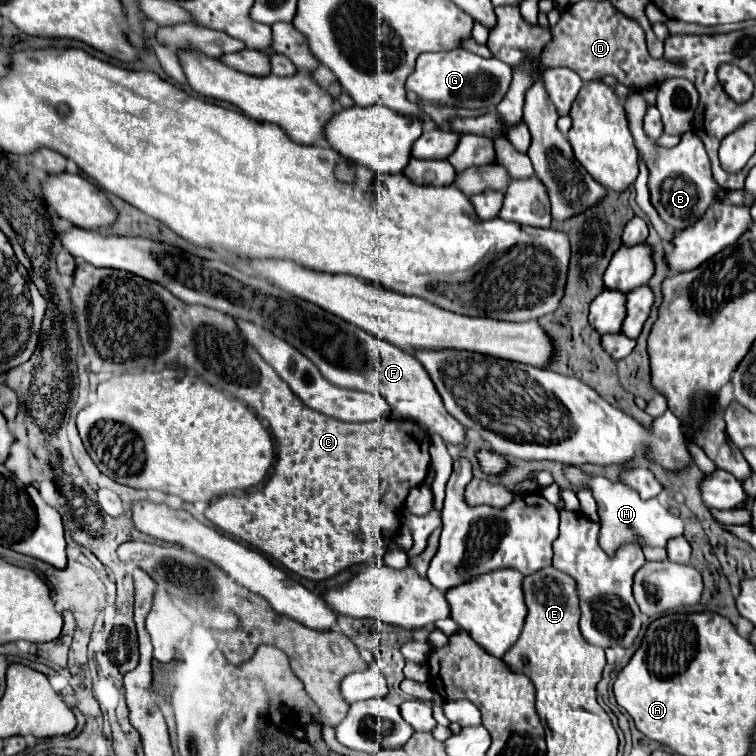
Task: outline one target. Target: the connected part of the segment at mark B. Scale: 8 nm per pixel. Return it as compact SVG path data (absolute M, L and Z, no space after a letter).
M628 94L628 98L624 100L624 112L628 116L628 126L630 132L634 136L635 145L638 150L642 150L648 170L650 170L650 196L652 196L652 206L656 208L658 216L672 226L674 230L684 230L690 224L694 224L704 210L710 206L710 202L714 202L714 194L718 190L722 190L710 172L710 160L704 152L704 144L702 140L694 134L694 132L686 132L682 134L682 140L678 146L674 146L672 150L664 150L658 148L642 130L642 118L648 107L648 102L642 98L642 94Z

